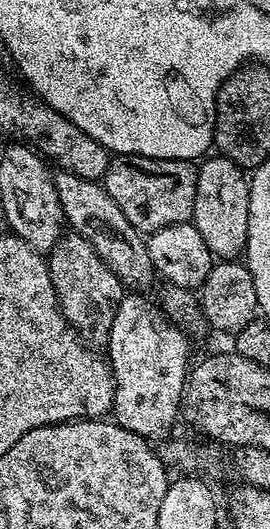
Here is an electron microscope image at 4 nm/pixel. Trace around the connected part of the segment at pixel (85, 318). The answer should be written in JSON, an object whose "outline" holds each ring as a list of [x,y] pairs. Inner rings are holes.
{"outline":[[[68,233],[49,258],[49,267],[54,277],[59,309],[63,313],[63,317],[73,327],[75,334],[84,343],[106,343],[110,339],[113,328],[117,296],[124,293],[125,286],[118,275],[114,273],[111,265],[103,258],[102,253],[91,247],[90,240],[82,238],[79,235],[82,233],[73,233],[77,234]]]}

